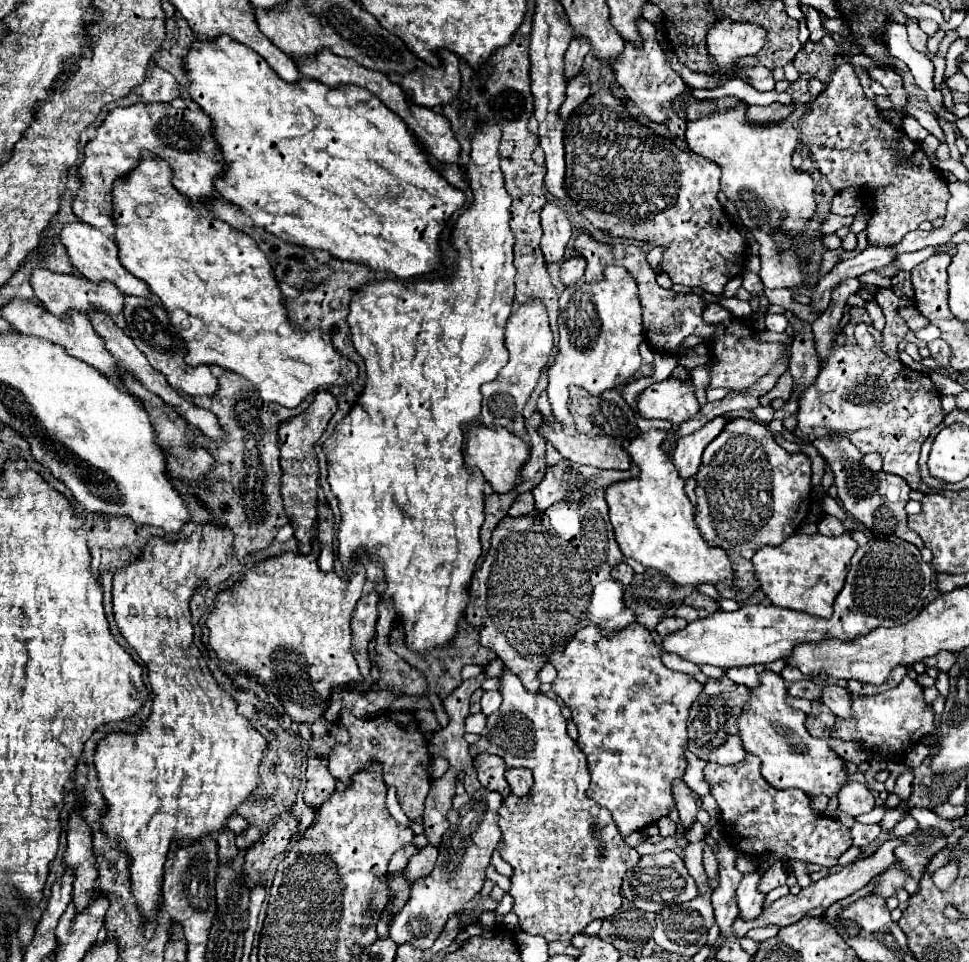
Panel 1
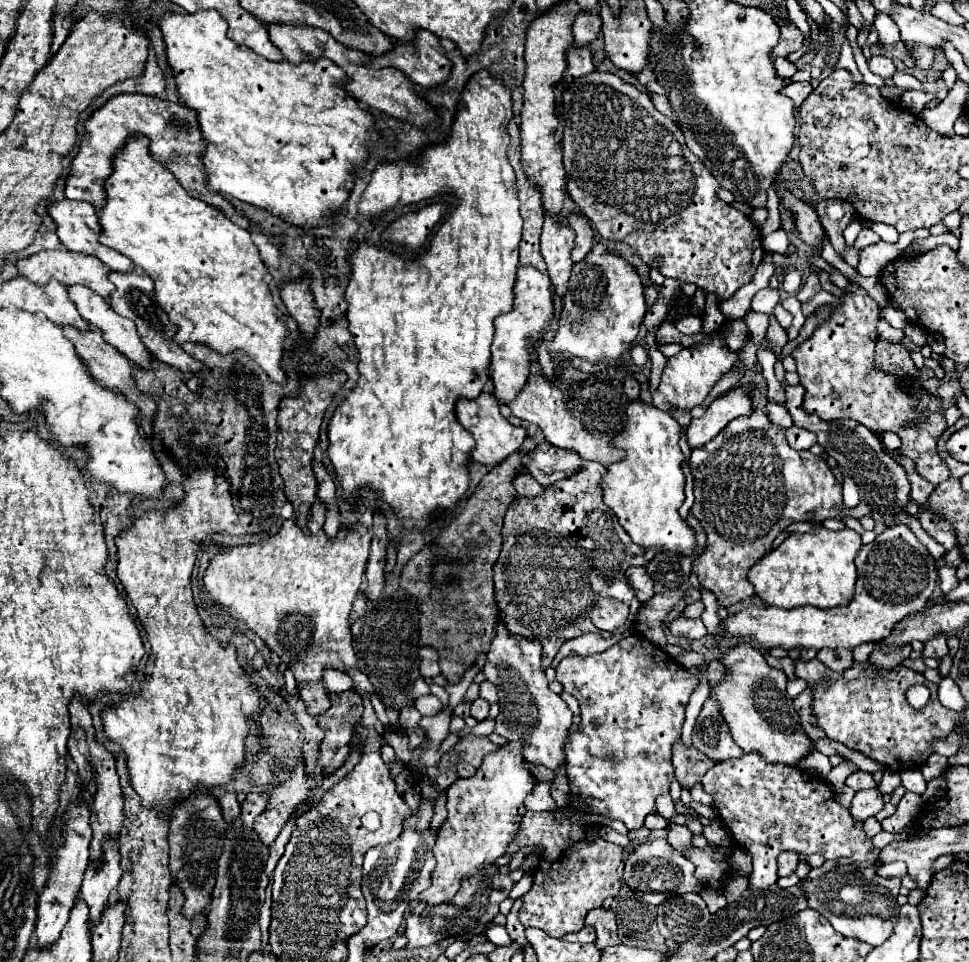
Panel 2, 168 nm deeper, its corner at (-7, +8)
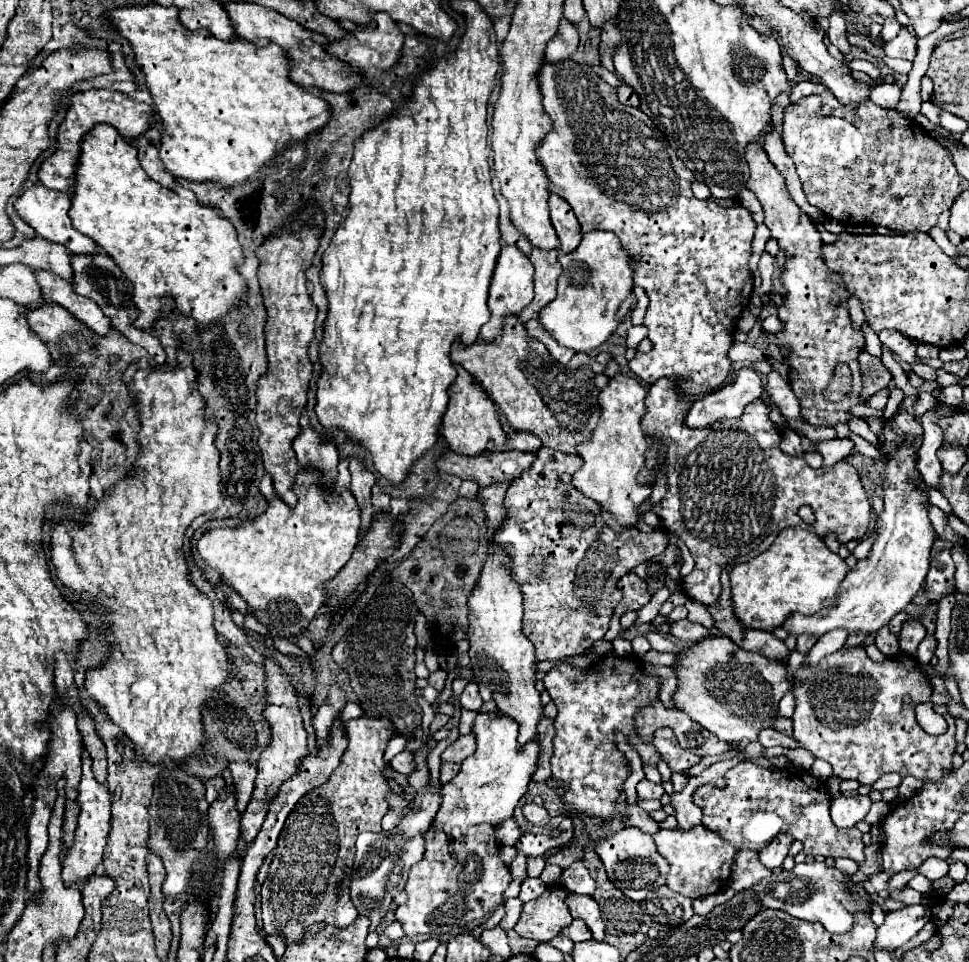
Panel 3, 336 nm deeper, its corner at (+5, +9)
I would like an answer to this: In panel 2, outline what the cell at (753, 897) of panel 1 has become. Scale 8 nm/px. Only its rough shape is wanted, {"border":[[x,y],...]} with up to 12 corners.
{"border":[[758,753],[702,785],[752,855],[752,889],[782,851],[872,865],[880,851],[824,779]]}

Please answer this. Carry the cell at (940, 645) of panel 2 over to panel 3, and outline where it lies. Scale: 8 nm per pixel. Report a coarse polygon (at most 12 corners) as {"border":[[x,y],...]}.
{"border":[[918,620],[904,622],[902,652],[916,658],[916,648],[926,636]]}

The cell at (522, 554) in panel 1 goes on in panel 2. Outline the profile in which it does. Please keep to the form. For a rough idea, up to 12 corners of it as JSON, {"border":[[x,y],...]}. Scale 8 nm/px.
{"border":[[584,461],[516,497],[494,565],[500,619],[542,643],[608,635],[600,597],[640,609],[644,549]]}

